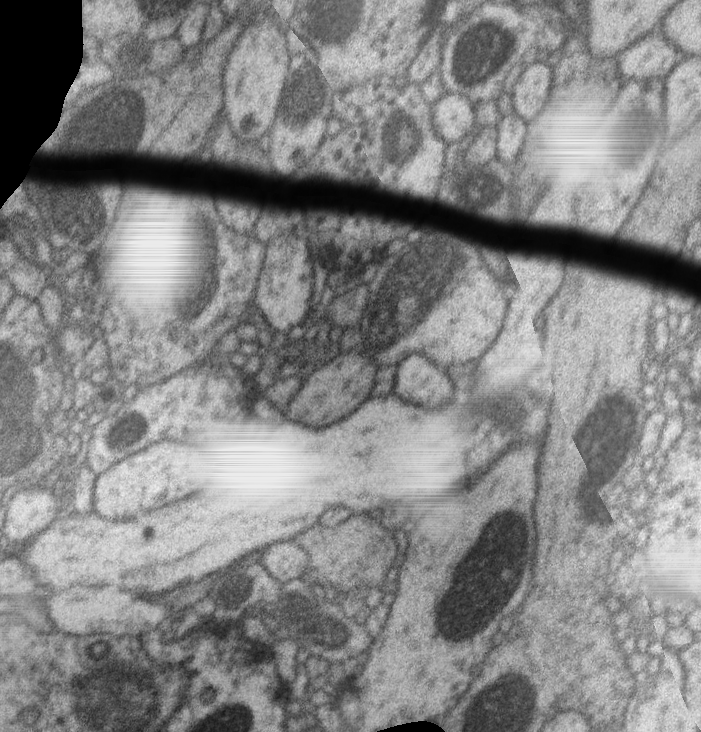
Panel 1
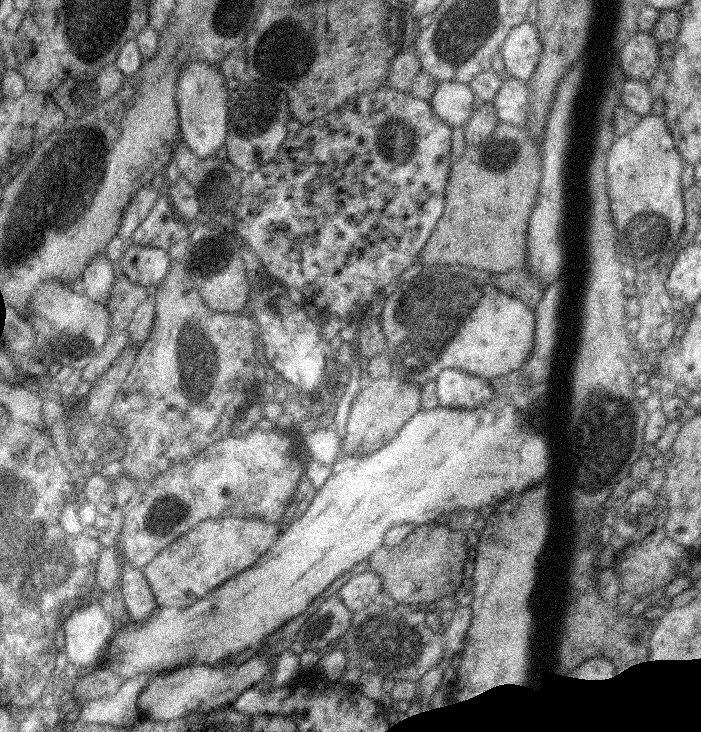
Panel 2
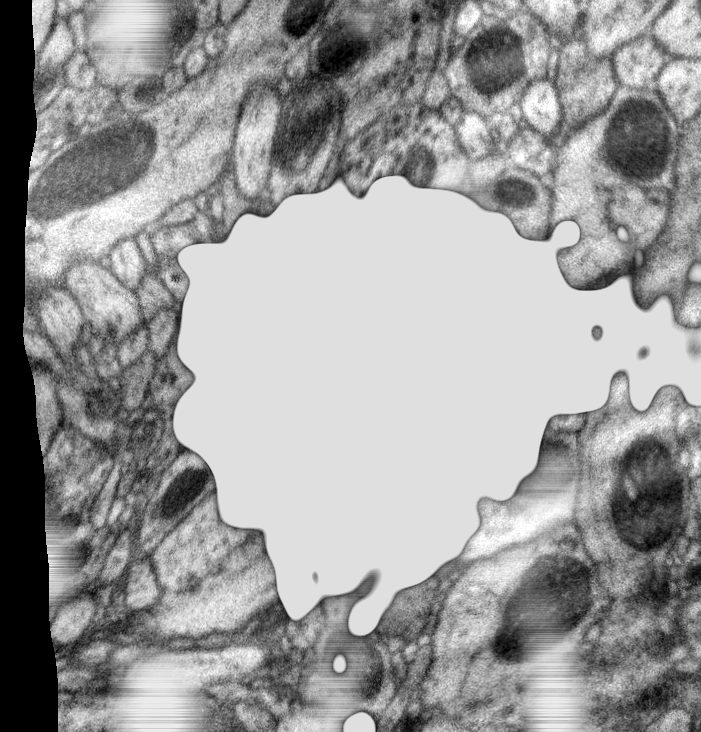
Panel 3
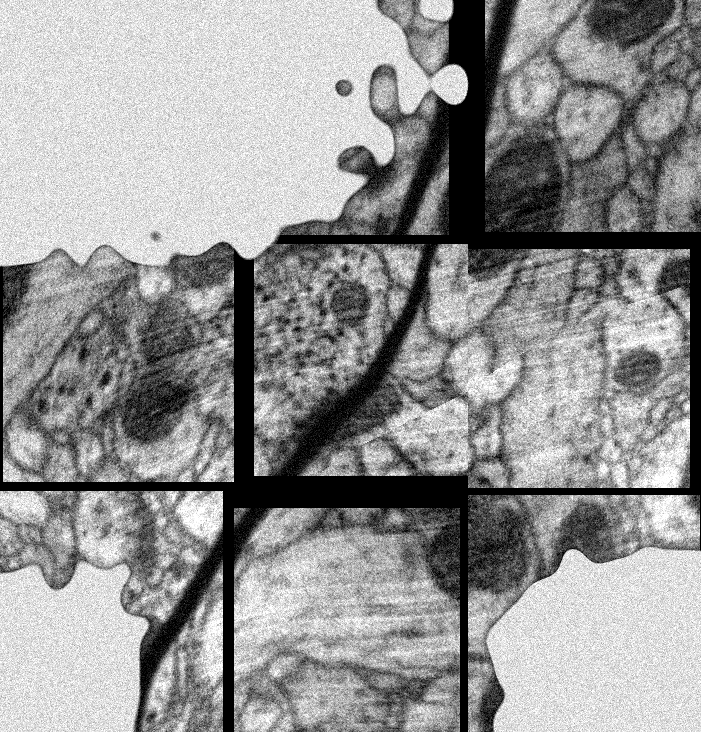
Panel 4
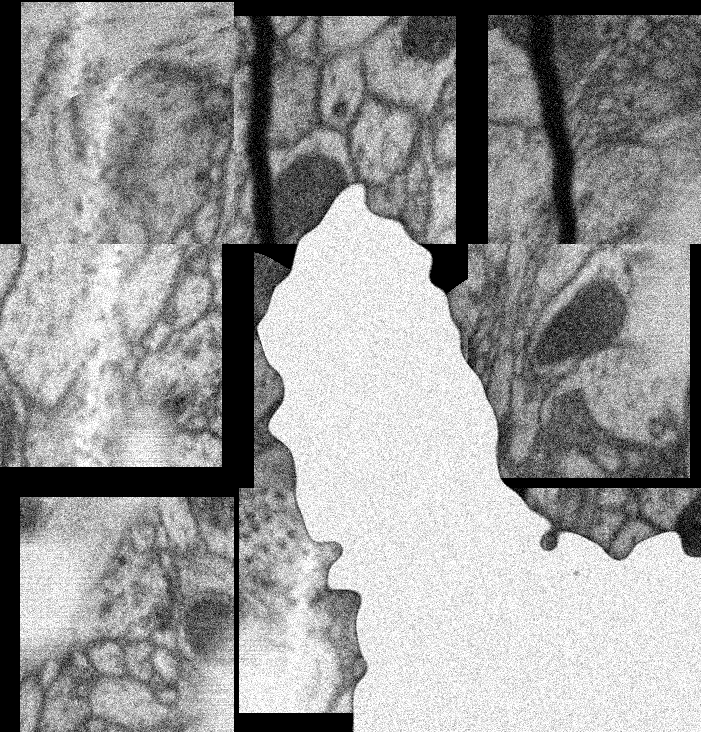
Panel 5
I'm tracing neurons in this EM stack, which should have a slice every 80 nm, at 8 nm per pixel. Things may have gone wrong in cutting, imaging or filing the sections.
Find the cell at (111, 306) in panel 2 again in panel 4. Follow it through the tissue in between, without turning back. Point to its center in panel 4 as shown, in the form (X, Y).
(62, 471)

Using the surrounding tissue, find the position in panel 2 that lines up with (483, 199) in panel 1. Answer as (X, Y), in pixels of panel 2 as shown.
(495, 163)

